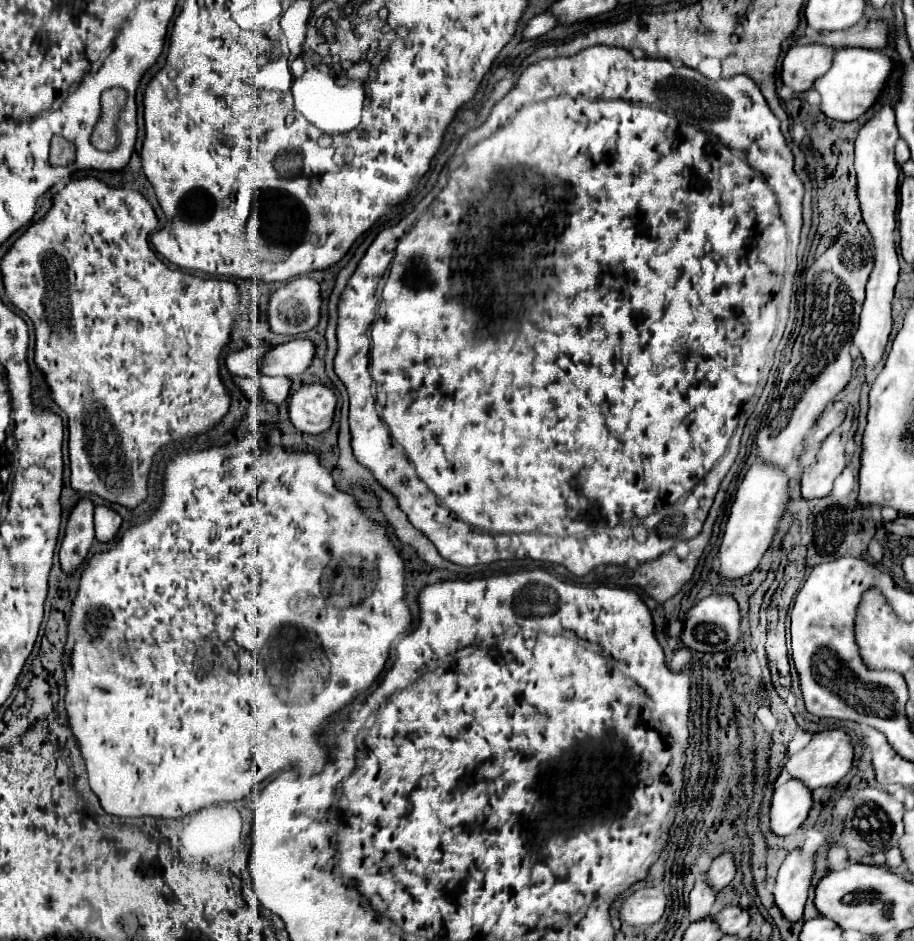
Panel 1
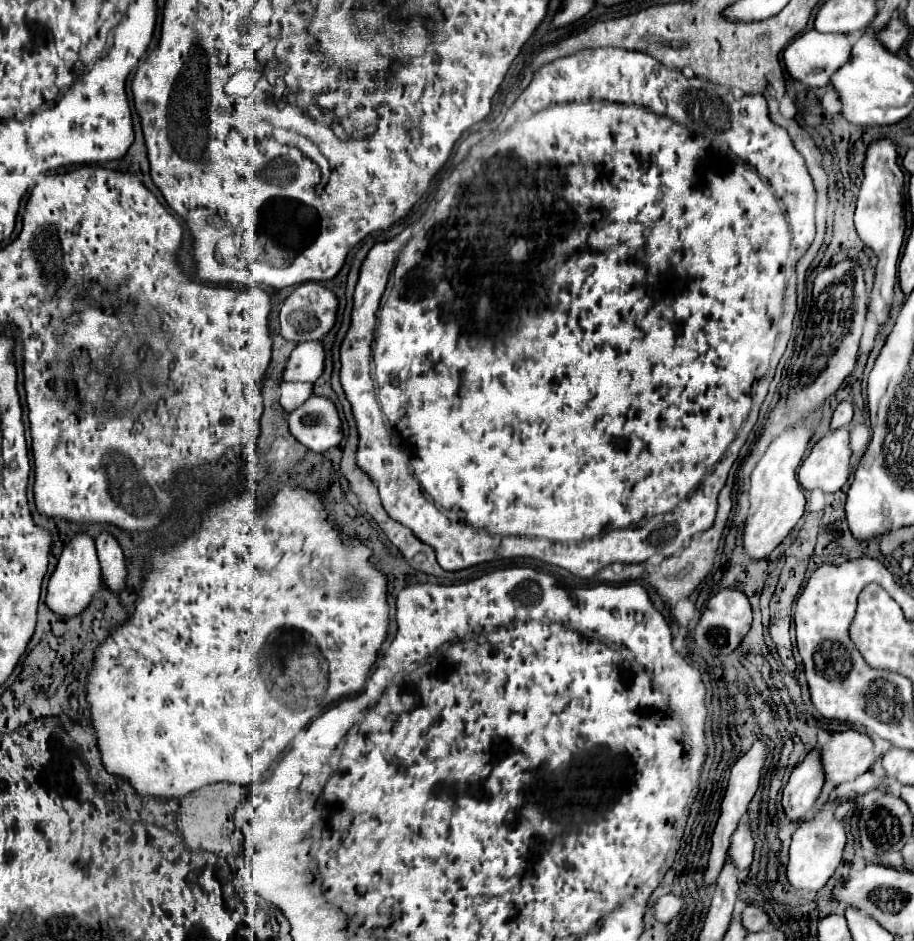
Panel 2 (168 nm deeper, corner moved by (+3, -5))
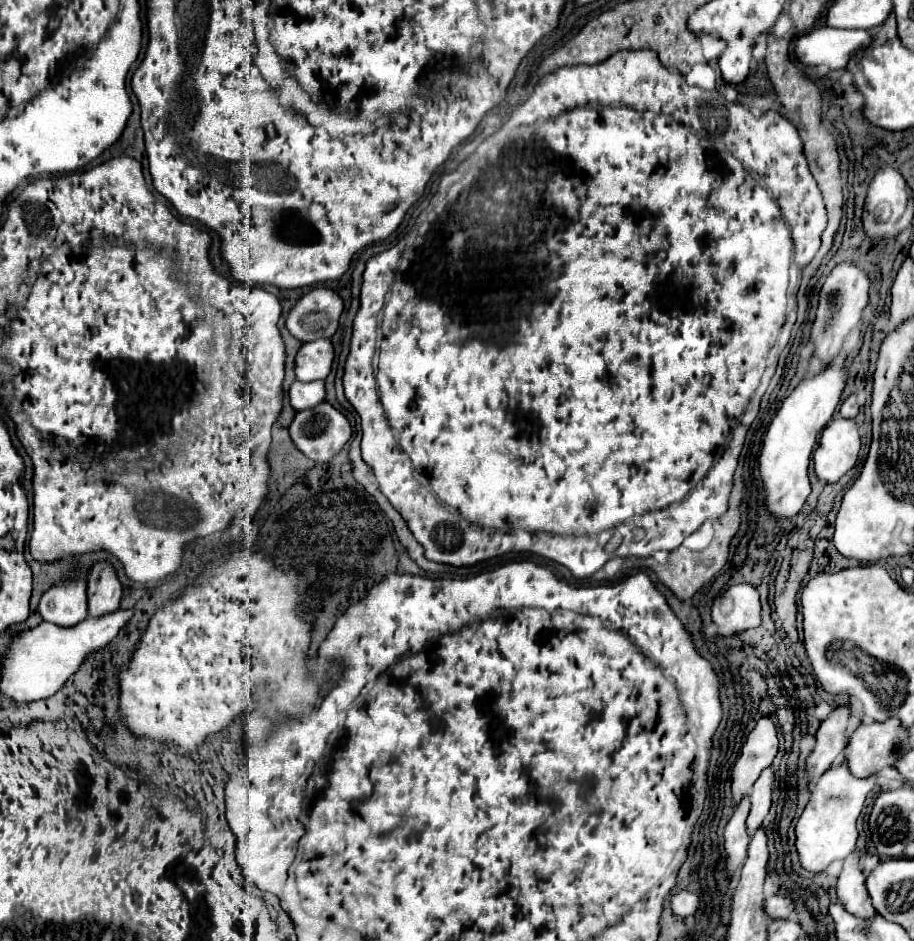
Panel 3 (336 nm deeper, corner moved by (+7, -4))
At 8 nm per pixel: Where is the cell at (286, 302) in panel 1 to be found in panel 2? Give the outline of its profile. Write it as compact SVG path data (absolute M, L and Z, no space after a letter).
M315 281L301 283L299 287L295 287L295 291L285 299L281 307L281 315L279 315L281 335L287 341L295 341L295 343L323 339L335 323L335 313L337 313L337 297L327 287Z

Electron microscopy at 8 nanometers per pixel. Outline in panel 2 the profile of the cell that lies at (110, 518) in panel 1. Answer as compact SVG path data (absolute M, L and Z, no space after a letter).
M101 533L95 539L97 545L97 555L101 563L101 573L103 581L111 591L121 591L125 589L125 559L123 559L123 549L119 541L111 533Z

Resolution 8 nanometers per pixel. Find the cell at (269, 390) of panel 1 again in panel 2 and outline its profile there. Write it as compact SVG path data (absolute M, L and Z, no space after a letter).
M281 383L281 397L279 403L285 411L293 411L295 405L301 405L313 393L313 385L305 383Z

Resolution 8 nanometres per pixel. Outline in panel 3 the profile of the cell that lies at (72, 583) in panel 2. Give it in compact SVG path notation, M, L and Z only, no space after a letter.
M79 574L77 580L61 582L47 590L39 602L39 614L45 622L61 628L71 628L85 620L87 614L87 578Z

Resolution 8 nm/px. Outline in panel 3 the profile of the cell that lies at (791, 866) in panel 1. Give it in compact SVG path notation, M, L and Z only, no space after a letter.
M845 762L831 766L811 790L809 804L805 806L801 818L795 824L797 852L801 866L811 872L825 870L835 858L845 860L845 856L855 848L857 842L857 818L865 806L867 794L875 788L875 780L859 780L851 776Z

